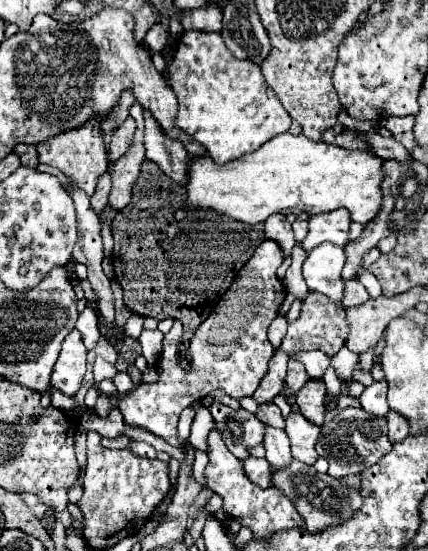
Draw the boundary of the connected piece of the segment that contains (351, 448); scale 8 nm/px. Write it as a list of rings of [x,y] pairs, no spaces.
[[[342,409],[332,421],[322,425],[322,433],[318,437],[316,451],[324,459],[328,459],[328,475],[340,479],[350,473],[360,473],[364,467],[372,467],[390,453],[392,443],[388,441],[388,429],[386,429],[386,419],[382,417],[370,417],[364,409]]]

